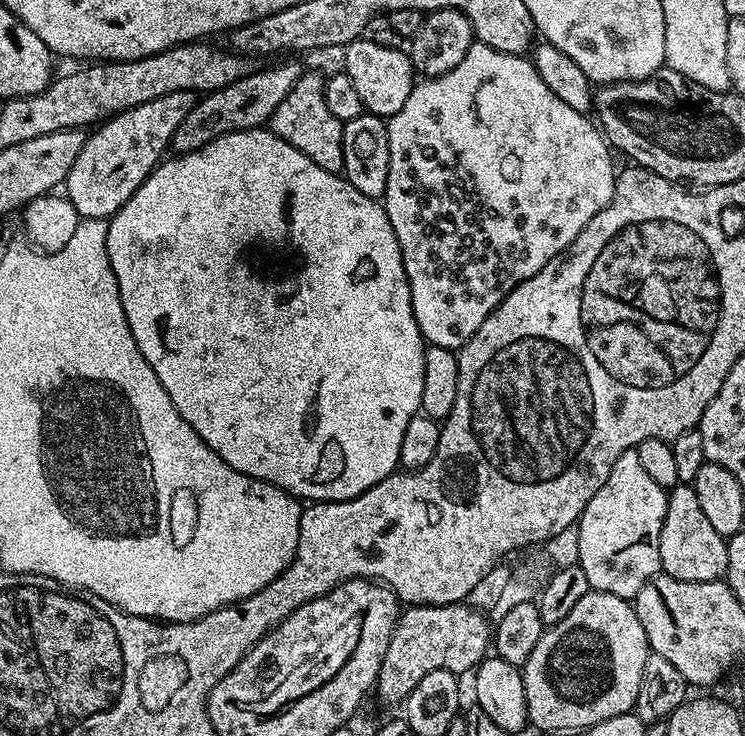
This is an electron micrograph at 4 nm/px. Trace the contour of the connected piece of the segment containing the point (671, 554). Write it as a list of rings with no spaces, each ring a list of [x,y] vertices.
[[[677,484],[668,492],[666,518],[662,522],[660,566],[665,576],[686,582],[710,582],[724,576],[727,539],[706,518],[691,484]]]

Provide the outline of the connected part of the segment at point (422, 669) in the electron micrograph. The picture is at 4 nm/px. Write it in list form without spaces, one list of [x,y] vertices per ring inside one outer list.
[[[468,602],[405,607],[397,615],[390,646],[386,646],[386,658],[382,658],[374,685],[375,695],[380,695],[388,704],[403,705],[410,690],[414,690],[430,670],[471,673],[489,655],[493,640],[494,628],[489,617]]]

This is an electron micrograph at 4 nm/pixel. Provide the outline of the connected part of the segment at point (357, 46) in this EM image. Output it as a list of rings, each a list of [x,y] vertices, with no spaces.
[[[361,38],[350,42],[343,49],[342,55],[344,55],[342,71],[358,89],[365,113],[387,118],[402,110],[406,98],[410,98],[410,90],[414,83],[412,58],[404,48],[378,46],[378,42],[370,38]]]

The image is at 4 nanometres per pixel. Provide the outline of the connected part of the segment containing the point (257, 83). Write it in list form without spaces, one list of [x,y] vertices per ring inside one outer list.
[[[288,58],[285,64],[276,64],[273,68],[257,67],[256,71],[248,72],[238,82],[230,82],[230,86],[222,86],[216,92],[209,92],[197,99],[195,106],[186,114],[182,126],[174,134],[170,148],[173,153],[193,152],[214,138],[222,138],[231,132],[241,132],[251,128],[259,128],[271,121],[274,110],[278,110],[282,98],[294,90],[294,82],[302,75],[302,68],[295,64],[295,59]]]

